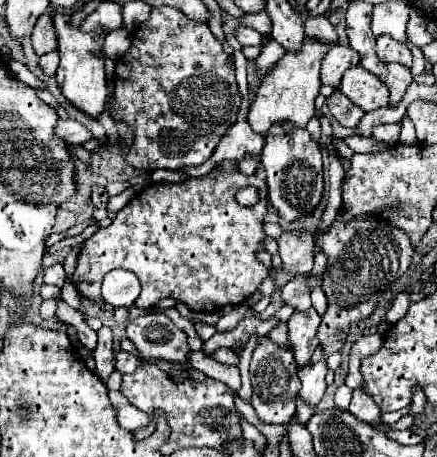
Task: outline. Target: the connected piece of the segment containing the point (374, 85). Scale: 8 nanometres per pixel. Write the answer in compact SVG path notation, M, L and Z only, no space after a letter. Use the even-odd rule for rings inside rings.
M362 65L350 67L344 73L340 91L364 111L388 105L388 95L390 95L388 87L376 75L366 71Z

